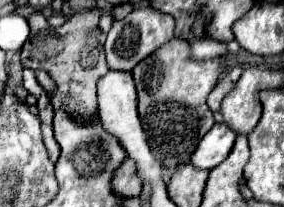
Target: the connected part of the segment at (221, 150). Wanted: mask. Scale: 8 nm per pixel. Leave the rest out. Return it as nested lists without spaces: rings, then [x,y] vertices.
[[[214,124],[212,130],[200,140],[196,152],[190,156],[190,162],[196,168],[212,170],[220,162],[226,160],[236,140],[236,132],[232,132],[226,124]]]

